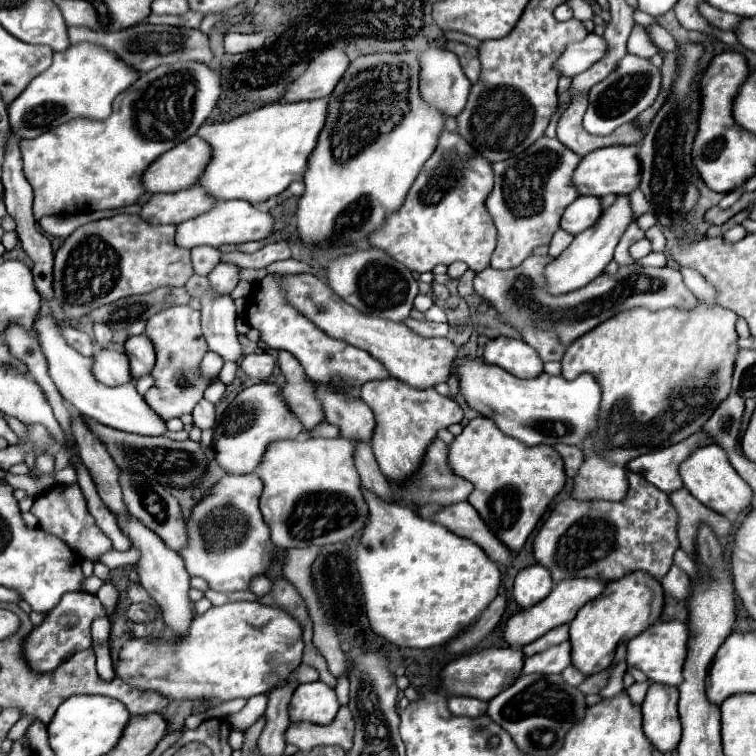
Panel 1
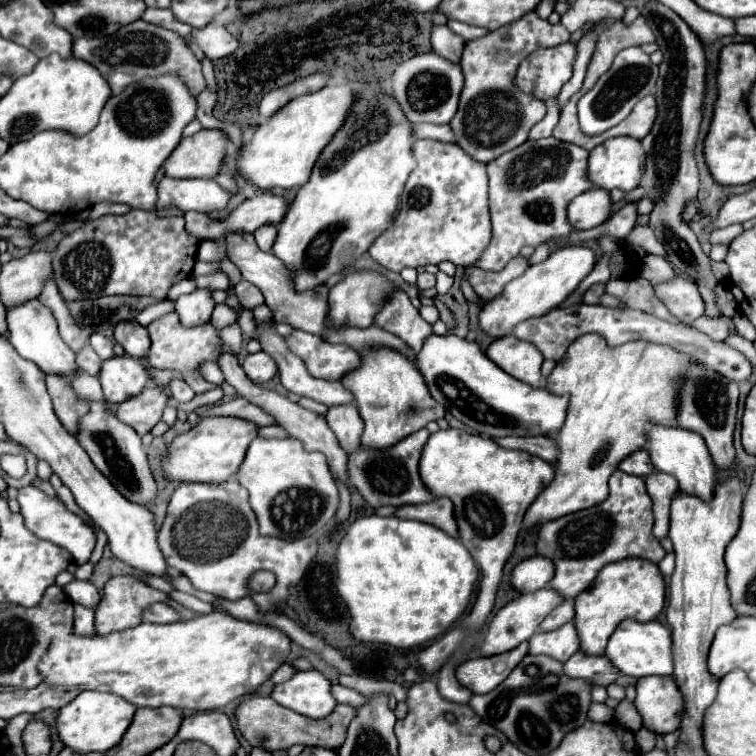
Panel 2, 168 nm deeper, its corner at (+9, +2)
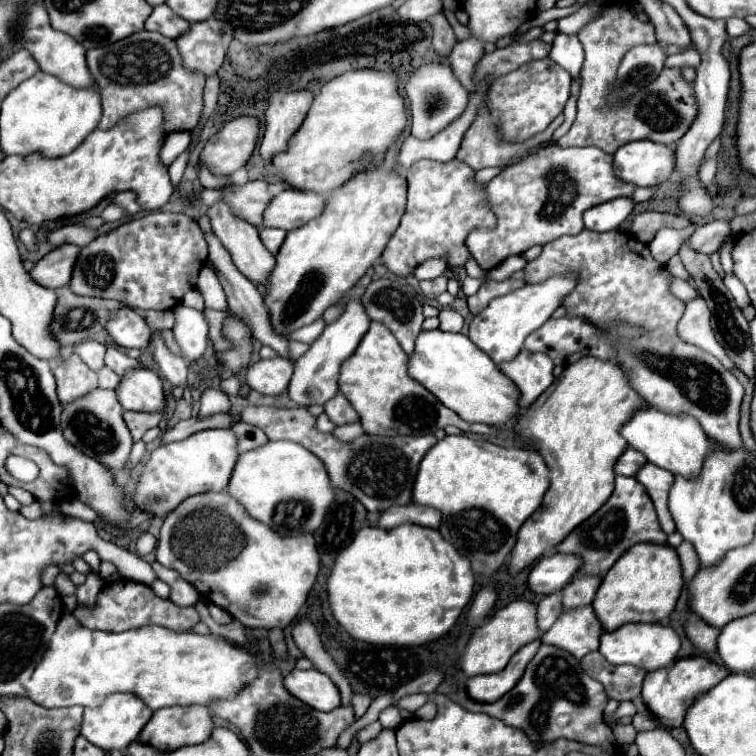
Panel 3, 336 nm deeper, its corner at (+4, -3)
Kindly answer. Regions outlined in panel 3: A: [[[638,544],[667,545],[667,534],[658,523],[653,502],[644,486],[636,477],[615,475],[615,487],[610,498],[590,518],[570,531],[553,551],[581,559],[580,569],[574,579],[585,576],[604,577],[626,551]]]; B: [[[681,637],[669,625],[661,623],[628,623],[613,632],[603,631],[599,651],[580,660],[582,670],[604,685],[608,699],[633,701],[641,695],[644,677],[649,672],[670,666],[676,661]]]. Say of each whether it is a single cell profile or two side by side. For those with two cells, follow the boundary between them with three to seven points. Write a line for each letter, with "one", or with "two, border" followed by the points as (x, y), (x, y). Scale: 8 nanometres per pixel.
A: one
B: two, border (599, 651), (608, 662), (614, 665), (628, 663), (640, 667), (646, 673)

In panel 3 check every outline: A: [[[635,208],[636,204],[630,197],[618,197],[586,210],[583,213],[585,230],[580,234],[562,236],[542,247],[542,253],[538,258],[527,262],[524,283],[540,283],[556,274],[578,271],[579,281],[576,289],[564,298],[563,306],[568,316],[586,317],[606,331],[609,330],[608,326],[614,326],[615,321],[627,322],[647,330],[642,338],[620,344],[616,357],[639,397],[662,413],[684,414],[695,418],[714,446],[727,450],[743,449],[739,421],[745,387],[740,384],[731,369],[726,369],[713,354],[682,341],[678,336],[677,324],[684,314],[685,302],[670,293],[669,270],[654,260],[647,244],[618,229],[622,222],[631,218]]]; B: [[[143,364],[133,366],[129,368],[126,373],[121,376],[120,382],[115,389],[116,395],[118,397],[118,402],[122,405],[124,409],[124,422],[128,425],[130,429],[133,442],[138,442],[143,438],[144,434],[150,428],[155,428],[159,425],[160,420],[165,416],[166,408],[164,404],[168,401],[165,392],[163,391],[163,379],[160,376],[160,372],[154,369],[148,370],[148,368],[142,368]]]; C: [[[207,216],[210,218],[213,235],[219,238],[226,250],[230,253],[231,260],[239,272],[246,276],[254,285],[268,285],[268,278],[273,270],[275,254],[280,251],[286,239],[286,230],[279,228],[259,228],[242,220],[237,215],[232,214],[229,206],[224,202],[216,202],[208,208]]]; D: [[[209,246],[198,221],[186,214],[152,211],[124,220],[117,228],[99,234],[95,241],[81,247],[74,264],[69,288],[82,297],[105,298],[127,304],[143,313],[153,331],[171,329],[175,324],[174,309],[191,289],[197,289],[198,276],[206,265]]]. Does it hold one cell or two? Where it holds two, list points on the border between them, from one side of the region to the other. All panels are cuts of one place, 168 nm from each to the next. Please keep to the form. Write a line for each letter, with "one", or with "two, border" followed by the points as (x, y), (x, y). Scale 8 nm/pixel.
A: two, border (585, 229), (600, 232), (614, 228), (617, 229)
B: two, border (124, 411), (156, 412), (162, 410), (164, 412)
C: two, border (260, 228), (258, 234), (262, 244), (274, 255)
D: two, border (173, 309), (146, 309), (142, 312)

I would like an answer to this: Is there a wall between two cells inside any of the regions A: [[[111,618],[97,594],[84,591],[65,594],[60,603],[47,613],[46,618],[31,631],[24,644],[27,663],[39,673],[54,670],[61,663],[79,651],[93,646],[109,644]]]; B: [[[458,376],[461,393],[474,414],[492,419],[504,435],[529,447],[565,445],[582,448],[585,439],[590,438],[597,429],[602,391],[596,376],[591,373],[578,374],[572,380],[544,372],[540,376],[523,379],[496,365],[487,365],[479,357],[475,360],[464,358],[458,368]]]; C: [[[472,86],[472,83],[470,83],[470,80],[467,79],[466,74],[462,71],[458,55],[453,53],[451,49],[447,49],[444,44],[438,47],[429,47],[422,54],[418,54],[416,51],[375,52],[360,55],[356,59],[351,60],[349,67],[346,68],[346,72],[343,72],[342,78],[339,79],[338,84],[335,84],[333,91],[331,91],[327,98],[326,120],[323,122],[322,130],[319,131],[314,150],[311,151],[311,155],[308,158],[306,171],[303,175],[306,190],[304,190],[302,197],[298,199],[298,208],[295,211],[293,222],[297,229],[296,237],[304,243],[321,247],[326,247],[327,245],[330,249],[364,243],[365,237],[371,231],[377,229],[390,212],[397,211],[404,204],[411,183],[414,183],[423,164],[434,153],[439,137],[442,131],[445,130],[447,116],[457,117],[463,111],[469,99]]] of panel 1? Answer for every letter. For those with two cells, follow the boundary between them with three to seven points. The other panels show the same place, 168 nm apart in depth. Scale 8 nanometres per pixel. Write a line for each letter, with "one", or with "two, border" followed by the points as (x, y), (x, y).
A: two, border (109, 617), (98, 617), (91, 624), (90, 635), (93, 645)
B: one
C: two, border (419, 54), (419, 91), (421, 96), (428, 103), (447, 115)

